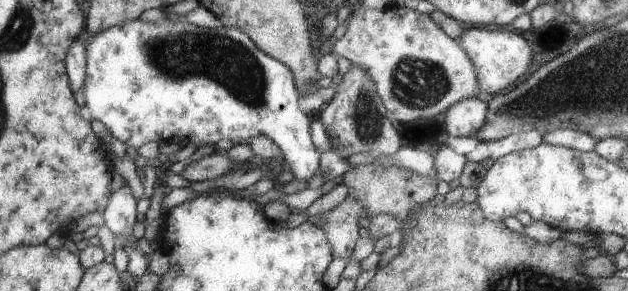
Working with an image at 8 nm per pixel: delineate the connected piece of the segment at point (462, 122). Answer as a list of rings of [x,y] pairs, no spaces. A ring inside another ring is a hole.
[[[464,98],[445,109],[444,125],[448,138],[468,137],[486,123],[486,103],[479,98]]]

